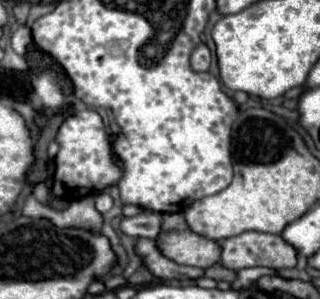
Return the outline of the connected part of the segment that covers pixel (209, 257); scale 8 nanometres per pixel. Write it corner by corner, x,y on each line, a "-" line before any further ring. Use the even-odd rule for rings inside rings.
165,213
159,237
161,251
179,265
213,267
221,261
221,245
213,239
193,233
183,213

